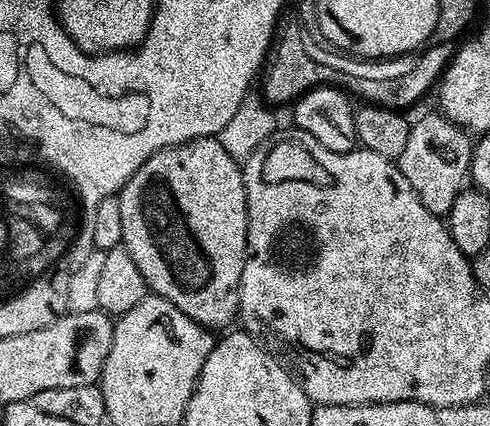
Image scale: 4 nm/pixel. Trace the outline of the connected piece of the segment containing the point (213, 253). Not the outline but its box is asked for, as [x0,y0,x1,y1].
[118,137,248,327]

